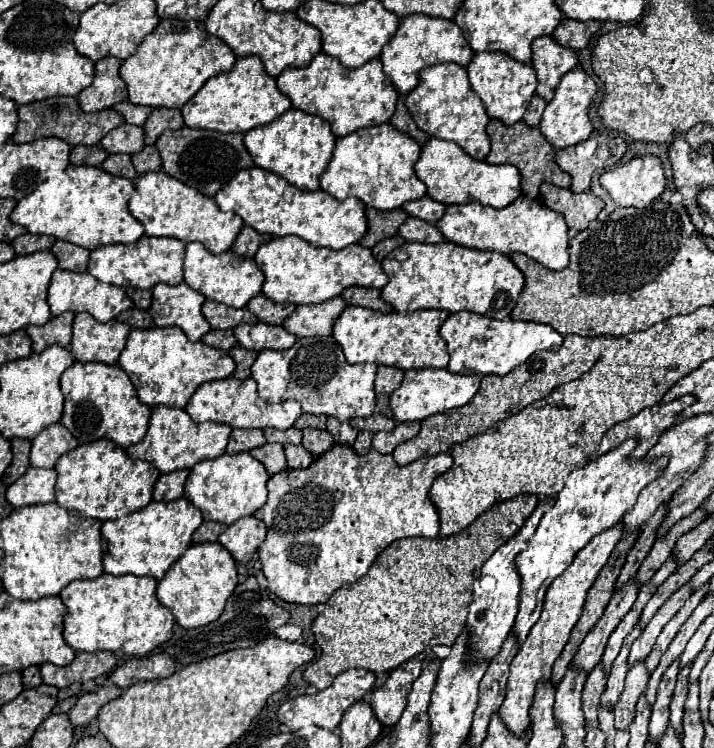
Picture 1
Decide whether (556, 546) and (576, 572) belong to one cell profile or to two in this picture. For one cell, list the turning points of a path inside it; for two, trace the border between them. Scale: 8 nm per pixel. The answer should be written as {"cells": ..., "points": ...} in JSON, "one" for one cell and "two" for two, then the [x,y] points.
{"cells":"two","points":[[528,636],[532,626],[540,619],[545,595],[552,582],[572,564],[576,554],[598,534],[612,529],[616,524],[621,523]]}

